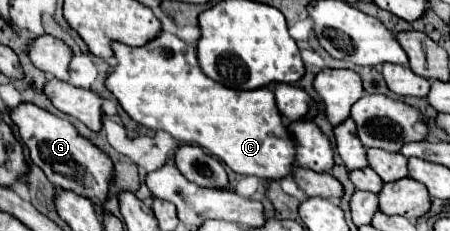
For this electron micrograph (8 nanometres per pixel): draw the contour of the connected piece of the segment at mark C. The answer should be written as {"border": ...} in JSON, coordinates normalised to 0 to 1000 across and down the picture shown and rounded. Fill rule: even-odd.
{"border":[[[360,134],[351,169],[324,186],[320,203],[284,203],[262,186],[253,195],[253,238],[262,255],[262,281],[253,290],[253,316],[240,325],[236,377],[302,532],[333,558],[360,558],[404,619],[427,619],[462,645],[480,688],[502,706],[529,758],[564,758],[587,784],[618,784],[649,758],[649,732],[658,714],[658,628],[627,524],[609,394],[600,377],[547,403],[484,368],[449,316],[427,195],[400,177],[373,134]]]}

